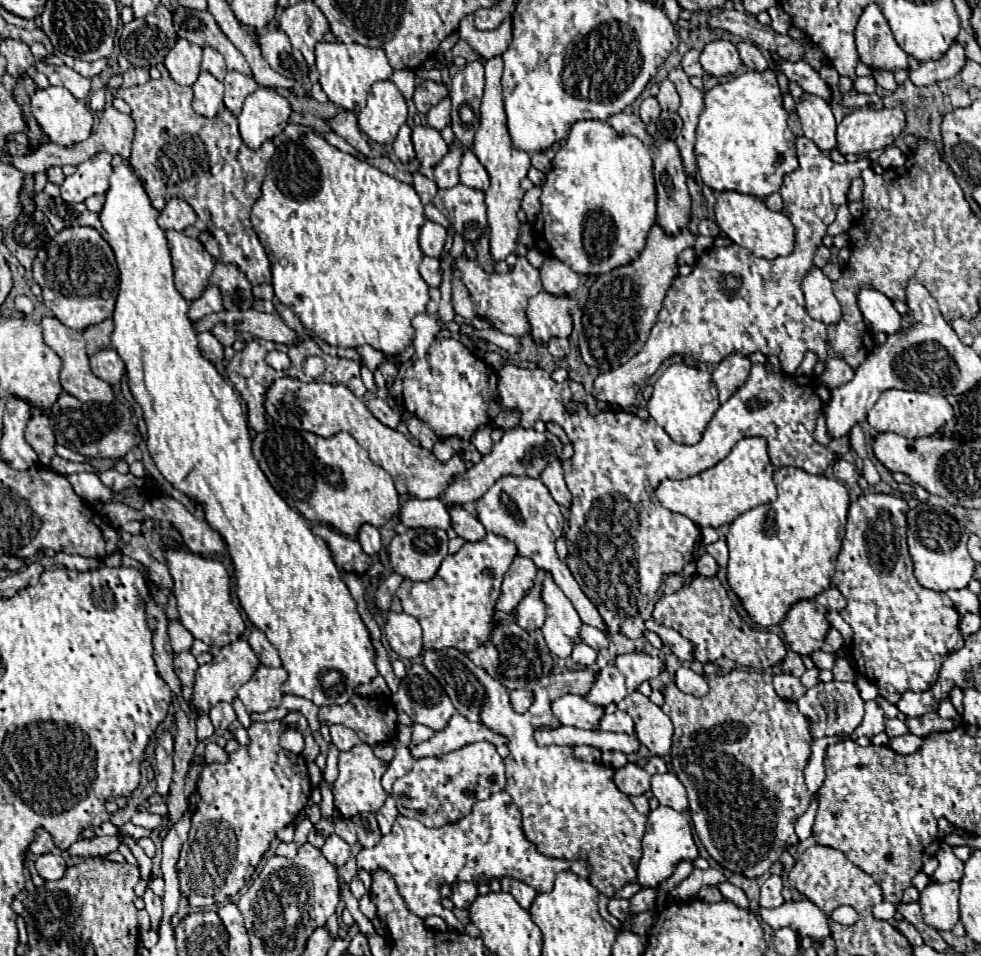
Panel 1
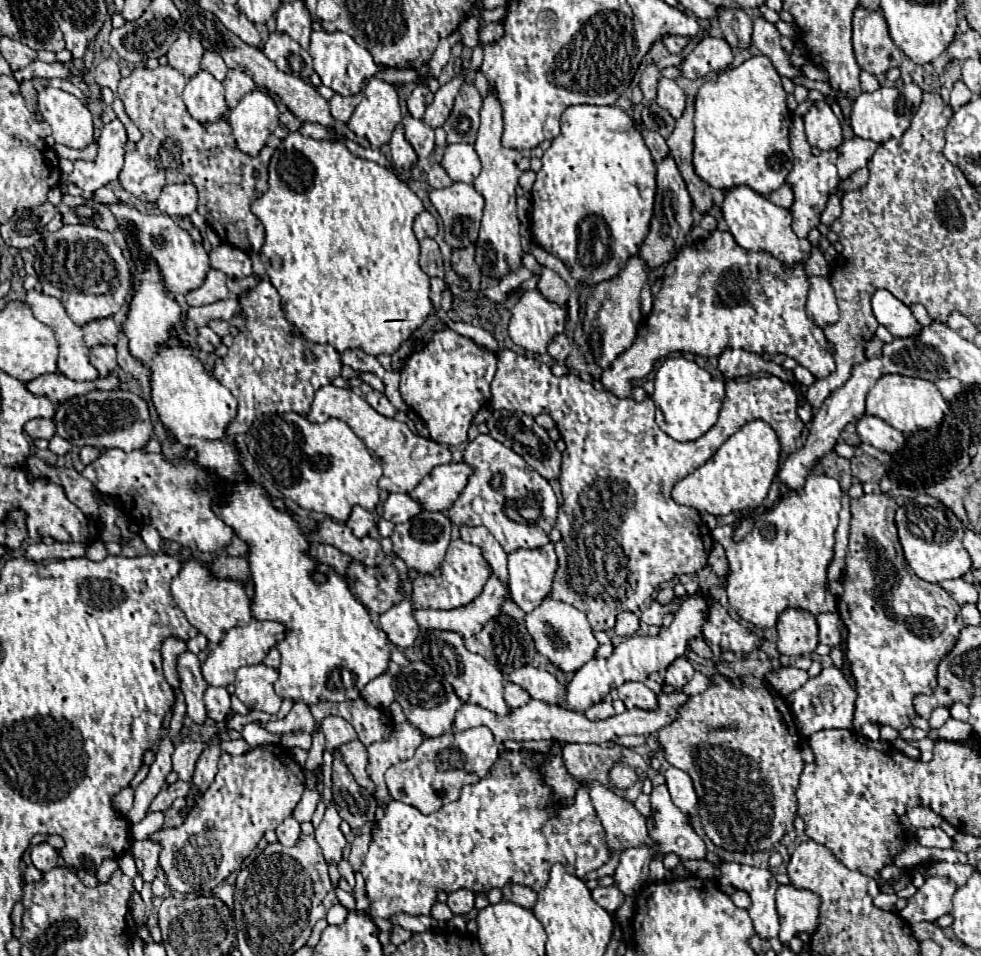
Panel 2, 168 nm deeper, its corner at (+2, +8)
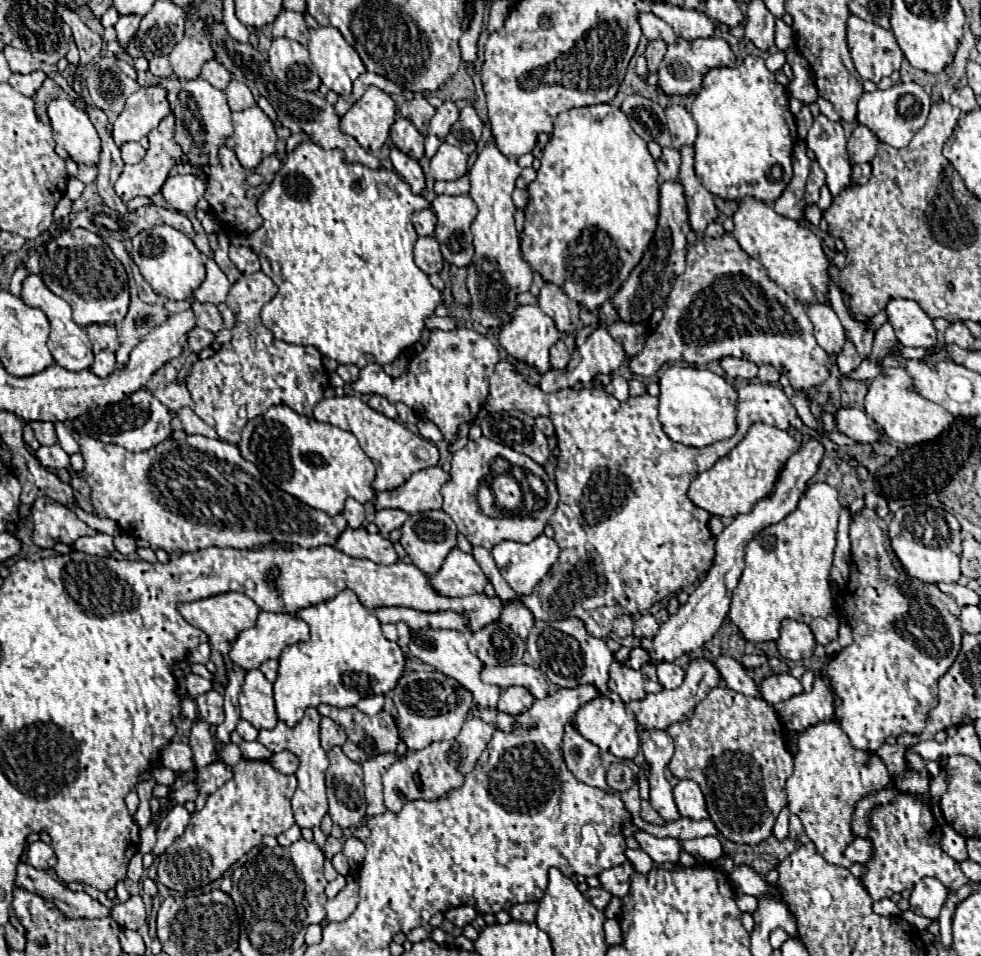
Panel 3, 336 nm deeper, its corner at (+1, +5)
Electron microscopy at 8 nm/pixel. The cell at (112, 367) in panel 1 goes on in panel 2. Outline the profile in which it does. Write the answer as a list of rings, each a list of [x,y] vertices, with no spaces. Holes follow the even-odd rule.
[[[94,346],[90,350],[90,362],[98,370],[98,374],[104,378],[110,372],[118,370],[116,364],[116,348],[114,346]]]

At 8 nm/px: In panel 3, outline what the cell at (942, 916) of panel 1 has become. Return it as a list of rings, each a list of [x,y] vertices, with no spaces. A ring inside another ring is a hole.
[[[925,877],[919,883],[915,883],[911,891],[911,897],[909,897],[911,911],[927,919],[937,919],[947,895],[949,891],[943,887],[941,881],[937,881],[935,877]]]

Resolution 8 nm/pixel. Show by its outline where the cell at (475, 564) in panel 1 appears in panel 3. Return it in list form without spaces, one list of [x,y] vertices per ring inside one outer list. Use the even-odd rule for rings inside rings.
[[[455,547],[447,555],[439,573],[431,577],[431,585],[445,597],[465,597],[483,593],[487,577],[469,553],[463,553],[459,547]]]

